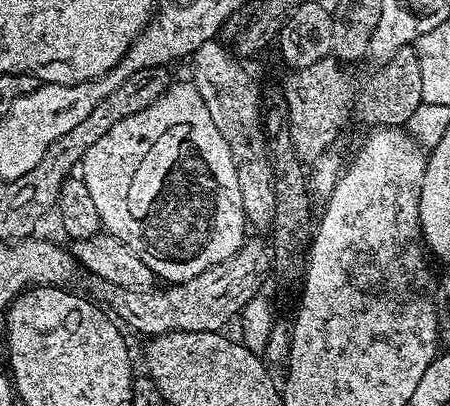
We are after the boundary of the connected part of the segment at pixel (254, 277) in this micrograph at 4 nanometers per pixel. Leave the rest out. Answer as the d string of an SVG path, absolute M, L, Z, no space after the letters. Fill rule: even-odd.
M248 238L232 259L221 261L184 283L164 286L164 291L123 289L104 279L95 279L93 285L98 302L106 305L120 324L128 323L133 330L140 331L143 337L167 335L170 331L222 332L223 326L231 318L232 322L249 300L256 298L258 291L255 290L272 271L273 255L268 244L266 247L259 239Z

